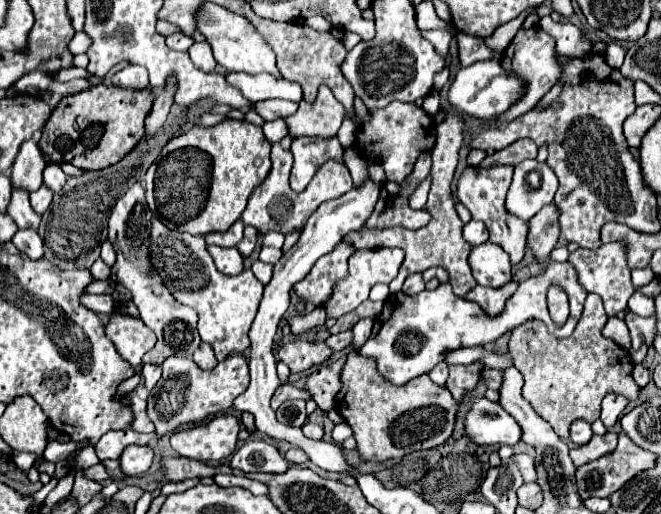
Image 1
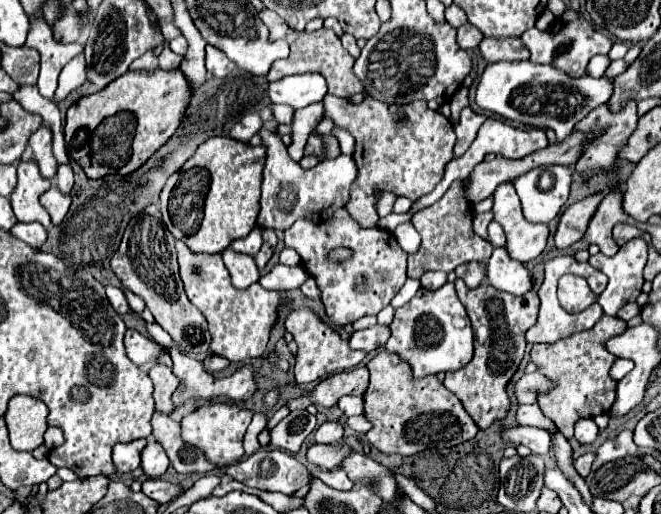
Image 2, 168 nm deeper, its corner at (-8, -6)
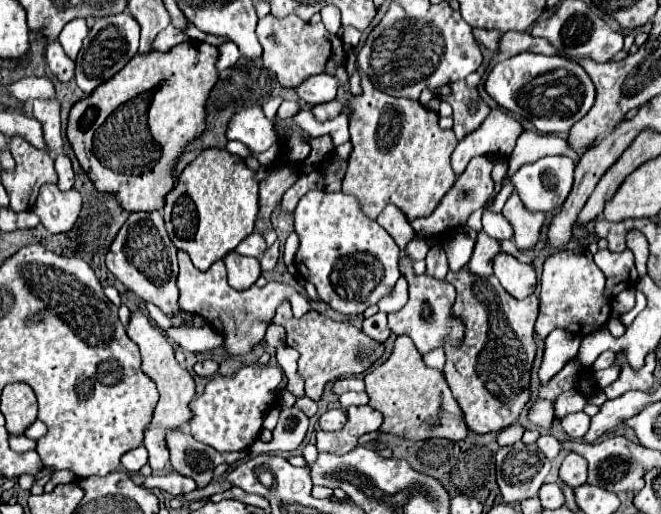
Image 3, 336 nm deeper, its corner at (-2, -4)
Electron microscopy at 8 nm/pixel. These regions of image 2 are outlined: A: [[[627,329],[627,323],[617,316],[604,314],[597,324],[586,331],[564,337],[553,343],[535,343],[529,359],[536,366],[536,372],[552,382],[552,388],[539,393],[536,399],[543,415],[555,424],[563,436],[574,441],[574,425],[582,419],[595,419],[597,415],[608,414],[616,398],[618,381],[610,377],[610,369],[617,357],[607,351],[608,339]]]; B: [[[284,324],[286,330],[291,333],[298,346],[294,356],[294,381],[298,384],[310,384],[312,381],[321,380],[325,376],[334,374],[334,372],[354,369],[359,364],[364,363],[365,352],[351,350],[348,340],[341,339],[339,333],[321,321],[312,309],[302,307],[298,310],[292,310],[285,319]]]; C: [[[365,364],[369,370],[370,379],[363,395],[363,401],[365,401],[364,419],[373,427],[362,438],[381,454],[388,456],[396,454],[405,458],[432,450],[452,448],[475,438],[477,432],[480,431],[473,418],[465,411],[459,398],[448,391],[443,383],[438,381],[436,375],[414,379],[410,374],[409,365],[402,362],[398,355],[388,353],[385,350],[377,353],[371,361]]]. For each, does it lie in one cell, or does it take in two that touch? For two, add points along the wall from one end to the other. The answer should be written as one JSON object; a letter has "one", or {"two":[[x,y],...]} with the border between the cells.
{"A":"one","B":"one","C":"one"}

